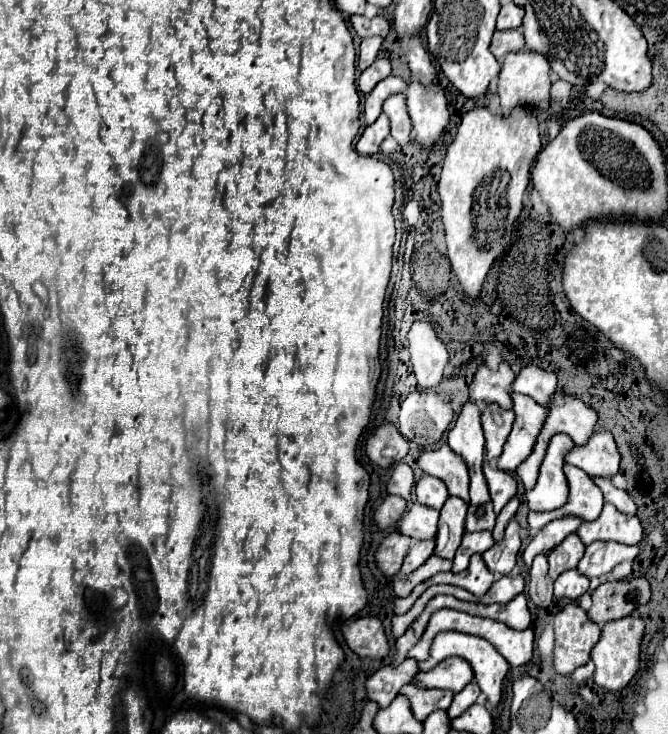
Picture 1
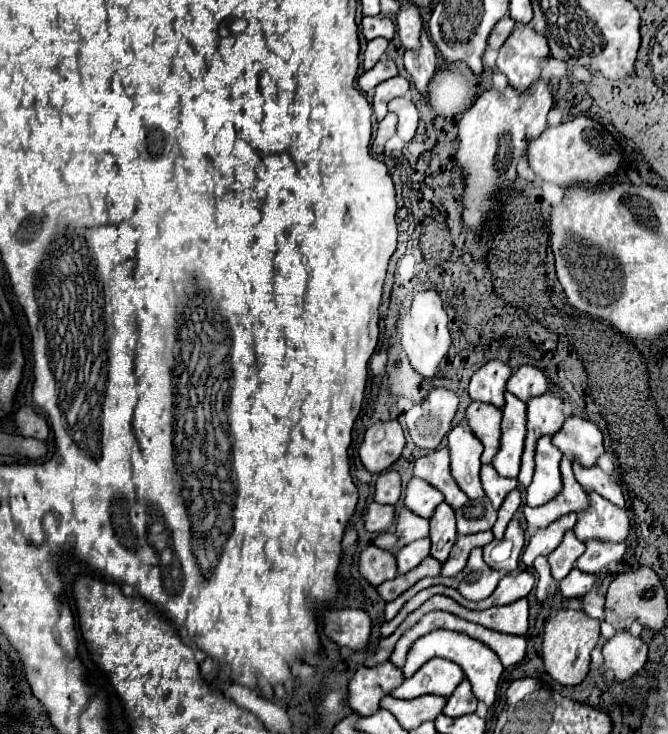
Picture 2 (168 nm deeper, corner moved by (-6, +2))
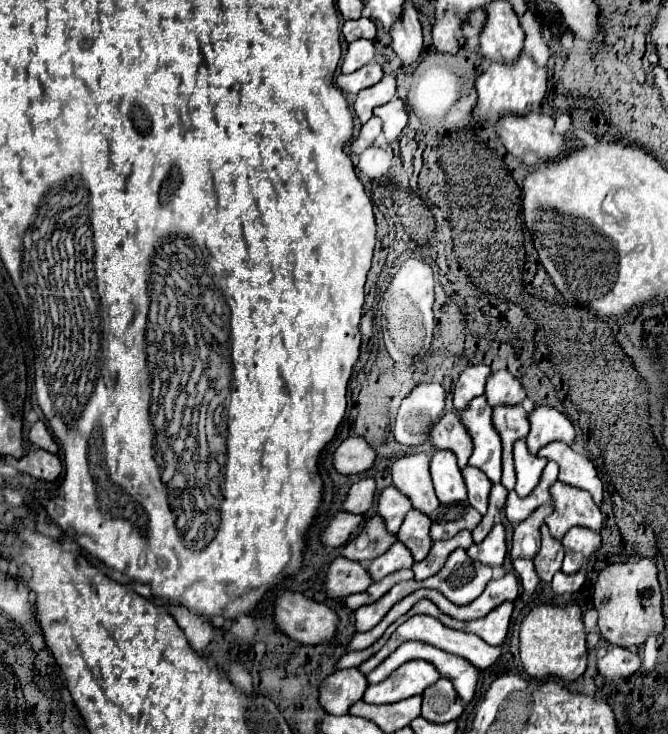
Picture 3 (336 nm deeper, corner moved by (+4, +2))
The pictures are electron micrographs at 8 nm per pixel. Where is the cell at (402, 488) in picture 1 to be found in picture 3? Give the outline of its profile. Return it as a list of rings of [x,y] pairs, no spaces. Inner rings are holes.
[[[367,477],[367,479],[361,479],[349,487],[347,499],[341,509],[347,513],[361,513],[363,515],[365,511],[371,509],[373,499],[375,499],[375,481]]]

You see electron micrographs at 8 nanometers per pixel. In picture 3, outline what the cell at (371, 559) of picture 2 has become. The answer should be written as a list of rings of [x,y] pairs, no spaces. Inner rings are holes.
[[[337,557],[325,575],[323,581],[323,591],[327,597],[331,599],[339,599],[339,597],[347,597],[353,593],[361,593],[365,591],[373,581],[369,579],[369,573],[365,571],[365,567],[357,561],[349,561],[345,557]]]

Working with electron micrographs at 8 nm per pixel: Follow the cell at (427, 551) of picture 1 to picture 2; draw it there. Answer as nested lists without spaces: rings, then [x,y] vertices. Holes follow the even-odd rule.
[[[419,539],[415,543],[409,543],[407,547],[403,547],[397,553],[397,567],[399,573],[407,573],[411,569],[415,569],[423,559],[427,559],[431,553],[431,539]]]

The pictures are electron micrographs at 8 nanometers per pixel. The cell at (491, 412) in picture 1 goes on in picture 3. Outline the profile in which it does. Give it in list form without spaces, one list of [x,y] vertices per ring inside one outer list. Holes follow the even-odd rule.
[[[451,411],[437,421],[429,441],[433,445],[433,451],[443,451],[443,449],[453,451],[457,455],[457,463],[461,469],[467,465],[469,455],[473,451],[473,441],[467,435],[465,427],[461,425],[457,411]]]

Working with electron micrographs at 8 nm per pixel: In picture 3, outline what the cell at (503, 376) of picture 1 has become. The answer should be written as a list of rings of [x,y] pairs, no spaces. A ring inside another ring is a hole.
[[[473,365],[461,373],[453,391],[453,405],[457,411],[465,409],[471,399],[479,397],[485,391],[485,381],[489,373],[491,369],[487,365]]]

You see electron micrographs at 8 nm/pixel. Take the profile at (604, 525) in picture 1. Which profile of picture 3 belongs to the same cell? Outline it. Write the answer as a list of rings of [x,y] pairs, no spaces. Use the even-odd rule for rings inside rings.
[[[559,481],[549,491],[553,497],[551,503],[555,511],[549,517],[545,517],[545,525],[549,527],[555,539],[561,539],[575,525],[601,531],[603,515],[587,491],[567,487]]]

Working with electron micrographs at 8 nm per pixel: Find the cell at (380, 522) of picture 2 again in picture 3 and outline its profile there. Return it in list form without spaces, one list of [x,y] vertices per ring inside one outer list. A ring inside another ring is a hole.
[[[337,513],[329,525],[325,527],[325,531],[321,533],[321,543],[325,547],[339,547],[345,545],[349,541],[349,537],[353,535],[353,531],[361,525],[363,517],[361,515],[353,515],[353,513]]]

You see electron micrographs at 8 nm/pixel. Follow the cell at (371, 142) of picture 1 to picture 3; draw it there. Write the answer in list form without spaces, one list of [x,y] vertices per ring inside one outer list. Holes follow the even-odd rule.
[[[371,117],[371,119],[361,127],[359,135],[351,141],[349,149],[351,149],[353,153],[357,153],[357,155],[363,153],[363,151],[373,143],[373,139],[375,139],[379,133],[381,133],[381,119]]]

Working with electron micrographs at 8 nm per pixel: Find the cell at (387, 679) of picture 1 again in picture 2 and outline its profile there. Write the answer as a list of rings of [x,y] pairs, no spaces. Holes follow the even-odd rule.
[[[391,661],[377,667],[359,667],[349,681],[349,705],[363,717],[373,715],[381,709],[381,699],[387,697],[403,681],[403,671],[393,667]]]

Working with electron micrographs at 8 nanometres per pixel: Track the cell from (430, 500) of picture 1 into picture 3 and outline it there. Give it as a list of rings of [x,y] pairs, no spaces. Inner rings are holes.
[[[389,485],[387,489],[379,493],[375,513],[381,515],[381,519],[385,519],[385,527],[389,533],[397,533],[403,523],[405,511],[409,509],[411,509],[411,501],[401,491],[397,491],[393,485]]]

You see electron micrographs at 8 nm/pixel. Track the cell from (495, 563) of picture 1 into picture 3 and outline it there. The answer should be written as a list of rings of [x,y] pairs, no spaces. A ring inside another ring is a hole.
[[[497,523],[491,533],[481,541],[481,543],[473,543],[467,549],[467,555],[479,563],[485,563],[489,567],[493,565],[501,565],[505,559],[507,547],[505,547],[505,529],[501,523]]]

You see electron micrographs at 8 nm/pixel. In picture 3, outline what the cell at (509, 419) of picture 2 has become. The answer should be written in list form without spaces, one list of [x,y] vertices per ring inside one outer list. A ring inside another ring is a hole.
[[[477,397],[465,407],[465,411],[459,411],[461,423],[465,423],[465,429],[469,431],[469,437],[473,439],[473,455],[469,457],[471,467],[481,469],[491,483],[501,481],[501,439],[493,427],[491,421],[491,407],[485,401],[485,397]]]

